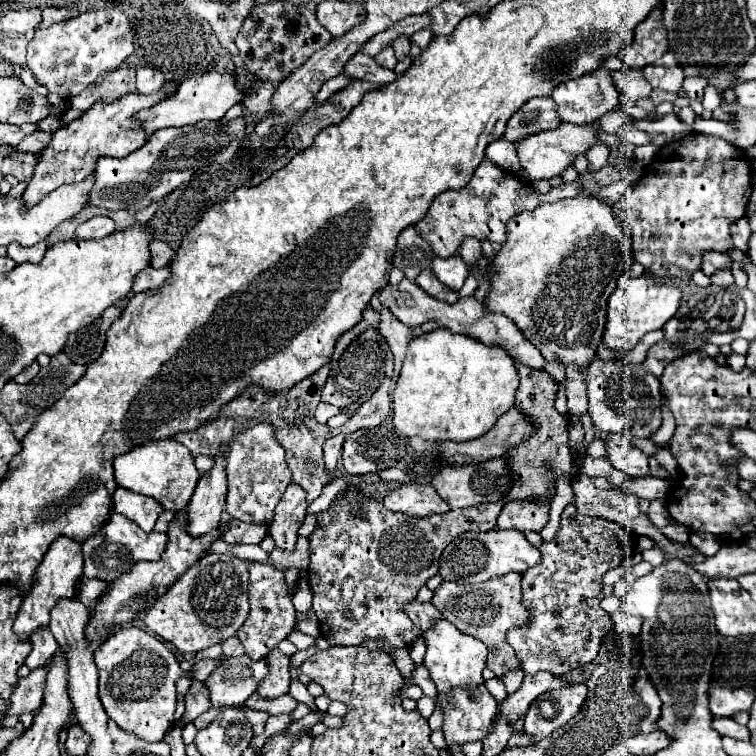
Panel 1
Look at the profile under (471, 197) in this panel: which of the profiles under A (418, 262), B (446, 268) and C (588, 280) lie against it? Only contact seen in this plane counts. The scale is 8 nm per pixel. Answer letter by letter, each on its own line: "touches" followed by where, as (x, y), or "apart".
A: touches (426, 239)
B: touches (446, 257)
C: touches (523, 211)

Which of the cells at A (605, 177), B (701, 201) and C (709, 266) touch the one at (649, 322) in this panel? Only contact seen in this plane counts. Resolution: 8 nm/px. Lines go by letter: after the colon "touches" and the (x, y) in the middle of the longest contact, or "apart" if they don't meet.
A: apart
B: touches (657, 277)
C: apart

